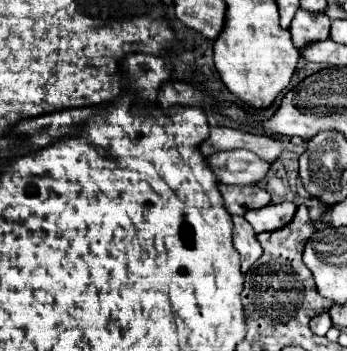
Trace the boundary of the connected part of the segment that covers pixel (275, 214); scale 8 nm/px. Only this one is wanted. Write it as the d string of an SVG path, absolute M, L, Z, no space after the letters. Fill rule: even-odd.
M280 203L280 205L268 205L256 211L248 211L244 217L246 221L254 227L256 233L264 233L264 231L278 231L282 227L286 227L286 223L292 221L294 211L298 209L296 203Z

